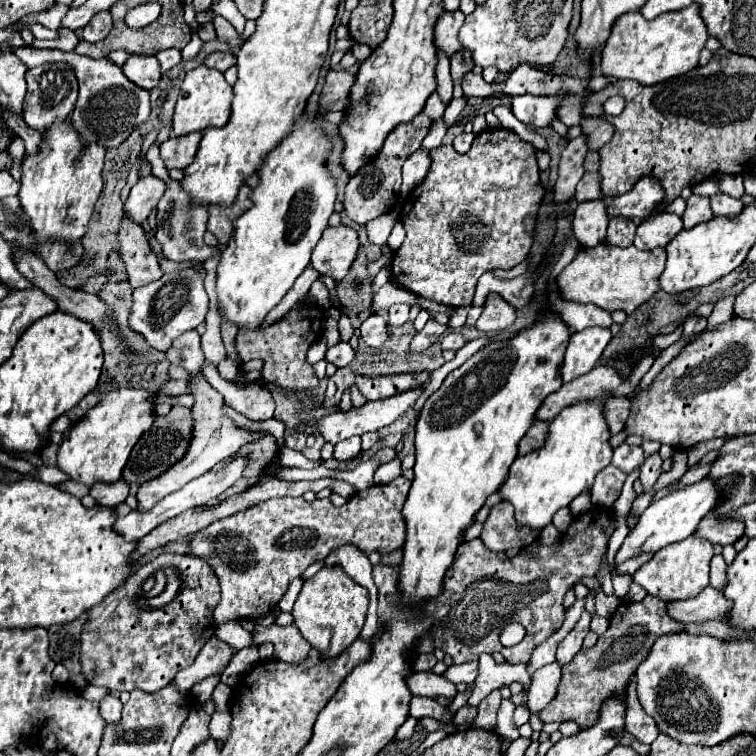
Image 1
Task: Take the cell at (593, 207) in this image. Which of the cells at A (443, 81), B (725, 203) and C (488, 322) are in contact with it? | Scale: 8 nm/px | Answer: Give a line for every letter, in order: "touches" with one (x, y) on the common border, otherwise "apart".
A: apart
B: apart
C: apart

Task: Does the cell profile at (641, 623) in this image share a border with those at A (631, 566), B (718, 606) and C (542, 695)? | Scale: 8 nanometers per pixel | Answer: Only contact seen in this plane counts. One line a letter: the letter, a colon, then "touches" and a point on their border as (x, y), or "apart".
A: apart
B: touches (670, 615)
C: touches (556, 690)

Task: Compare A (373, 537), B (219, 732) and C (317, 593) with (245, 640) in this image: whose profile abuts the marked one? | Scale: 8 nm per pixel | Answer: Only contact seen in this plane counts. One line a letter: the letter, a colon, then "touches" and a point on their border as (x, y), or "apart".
A: touches (228, 621)
B: apart
C: apart

